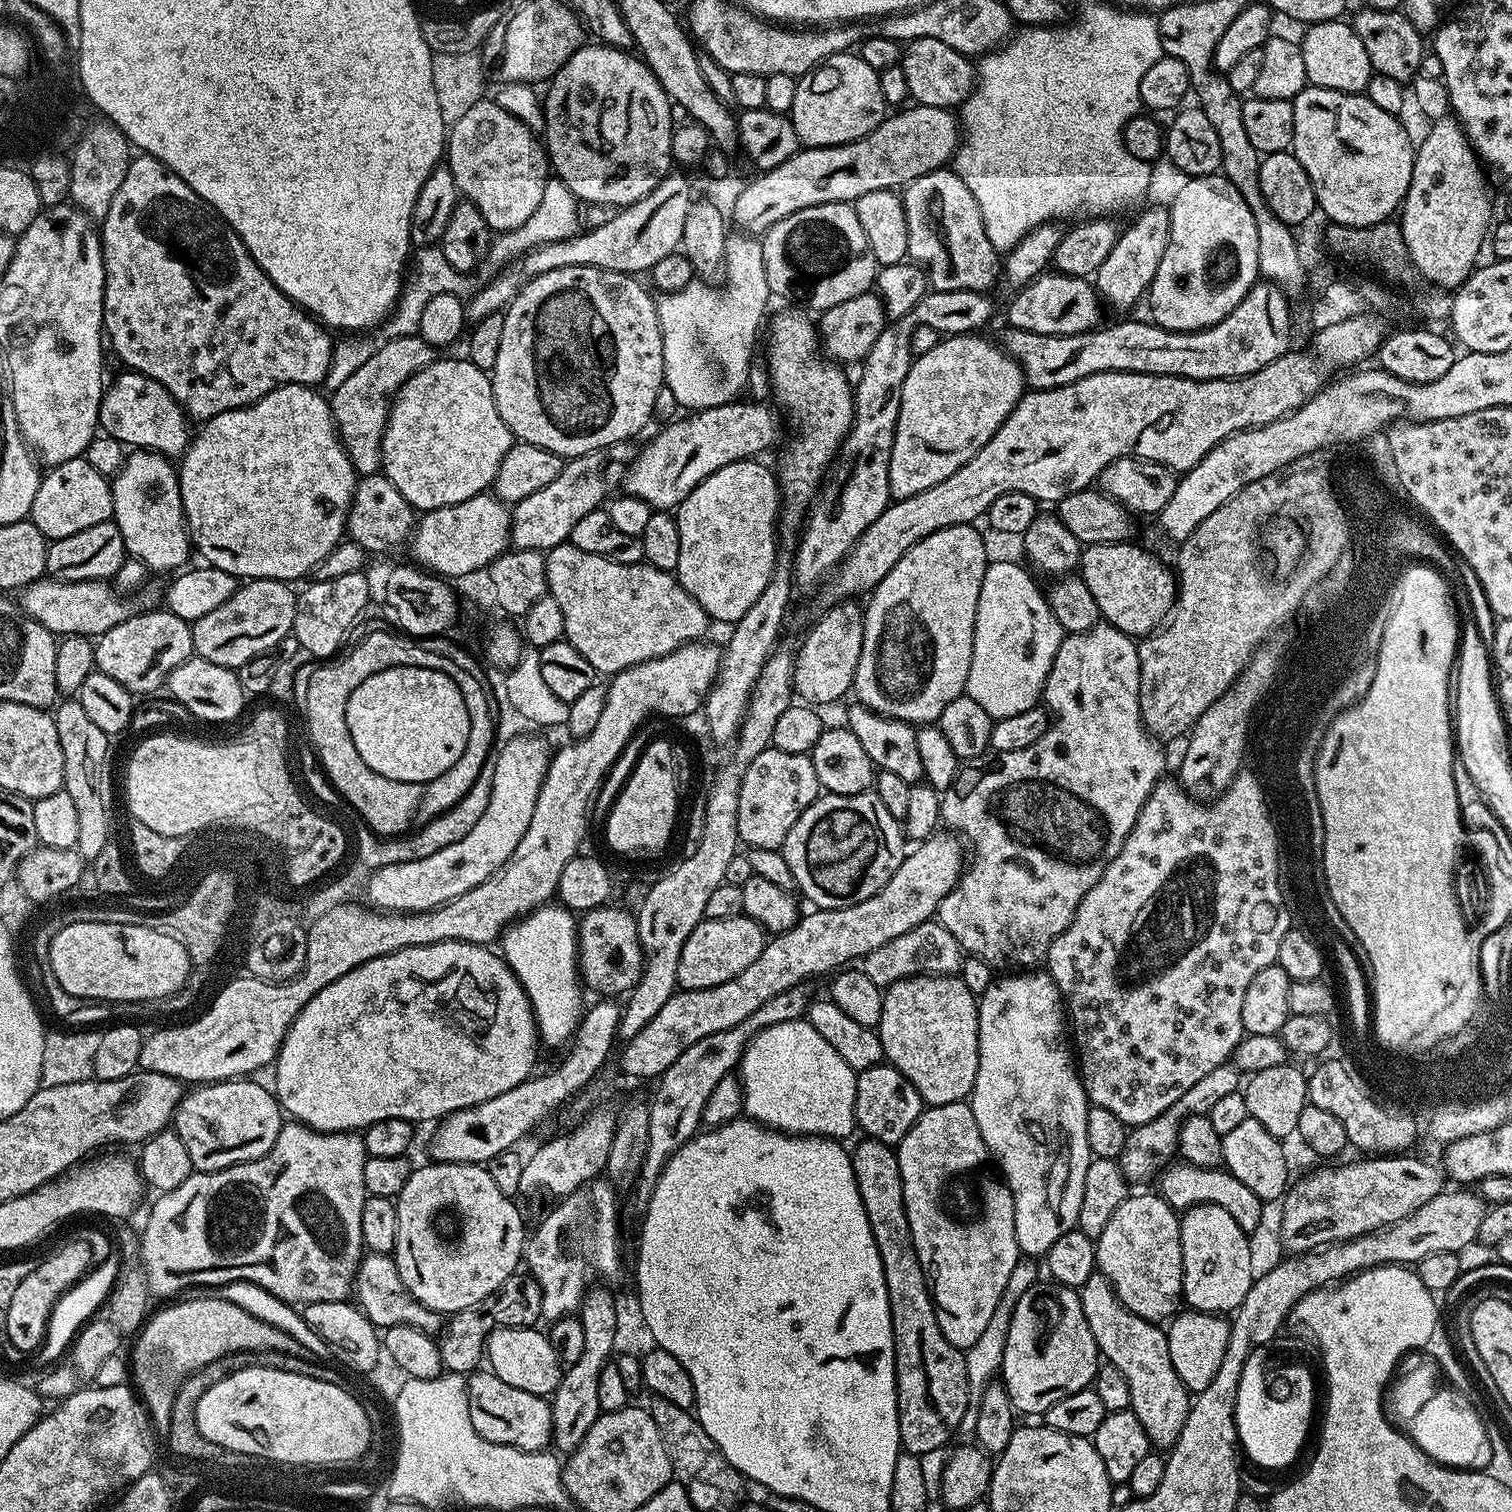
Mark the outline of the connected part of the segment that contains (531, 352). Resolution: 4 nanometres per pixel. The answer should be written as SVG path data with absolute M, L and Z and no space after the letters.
M566 266L562 270L550 270L531 280L508 305L504 312L502 346L498 350L498 362L493 366L490 375L498 414L517 441L542 446L561 458L571 458L587 452L596 452L599 448L608 448L612 444L631 441L633 439L631 436L638 435L647 426L648 420L653 419L654 398L658 398L658 390L665 387L662 334L656 317L656 301L651 295L648 297L649 289L647 287L644 289L636 280L639 279L635 275L626 272L611 272L605 268L586 266Z

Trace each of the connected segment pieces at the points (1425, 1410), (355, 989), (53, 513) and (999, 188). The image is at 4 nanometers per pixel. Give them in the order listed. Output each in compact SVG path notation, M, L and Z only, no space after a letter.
M1439 1389L1410 1423L1410 1438L1437 1464L1461 1470L1483 1470L1491 1462L1486 1425L1465 1393Z
M461 940L403 948L374 958L350 970L350 974L338 978L338 982L330 982L326 990L318 990L318 994L314 994L314 998L306 1002L298 1018L294 1018L290 1030L284 1035L284 1041L280 1043L280 1051L276 1054L274 1095L280 1101L281 1109L287 1115L289 1112L293 1121L305 1124L315 1132L356 1132L370 1127L374 1122L390 1118L439 1122L452 1112L472 1108L490 1098L498 1098L498 1094L506 1094L506 1090L514 1090L514 1086L529 1079L534 1072L532 1067L536 1064L536 1048L540 1044L540 1033L536 1031L536 1015L526 990L520 985L512 969L492 951L491 947L483 944L467 944Z
M86 458L49 467L43 473L38 494L34 494L30 519L49 542L70 538L70 534L78 534L78 530L87 530L90 526L98 526L98 522L112 520L112 485L109 477L99 473Z
M1088 4L1075 13L1071 22L1059 26L1024 26L1007 42L994 52L979 57L976 69L976 83L958 112L963 136L959 148L954 155L954 170L966 186L970 186L970 194L974 194L974 202L978 202L978 210L982 210L982 222L986 226L986 238L996 247L997 253L1007 254L1015 244L1022 242L1026 234L1030 234L1045 222L1075 221L1077 218L1108 218L1111 212L1124 212L1131 204L1136 204L1148 192L1152 184L1152 172L1149 161L1134 158L1124 145L1124 127L1138 115L1141 115L1140 87L1142 74L1154 66L1164 55L1160 45L1160 26L1155 15L1144 10L1129 10L1123 6L1111 8L1108 4Z

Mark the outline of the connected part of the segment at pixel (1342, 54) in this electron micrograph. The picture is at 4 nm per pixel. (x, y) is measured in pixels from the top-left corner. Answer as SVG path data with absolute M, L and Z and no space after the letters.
M1343 19L1311 25L1307 29L1304 40L1299 41L1302 50L1302 62L1306 65L1306 78L1313 88L1329 88L1339 92L1363 93L1372 77L1370 54L1366 54L1366 46L1362 46L1362 38L1358 38L1356 29Z

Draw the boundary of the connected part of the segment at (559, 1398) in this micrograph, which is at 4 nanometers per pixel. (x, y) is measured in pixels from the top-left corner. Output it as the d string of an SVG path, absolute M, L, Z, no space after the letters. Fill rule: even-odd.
M593 1286L588 1289L584 1301L580 1304L578 1315L582 1322L583 1349L578 1362L567 1365L560 1377L560 1385L550 1397L552 1406L552 1444L560 1454L571 1454L586 1438L586 1430L594 1426L601 1411L598 1406L598 1374L613 1359L614 1329L617 1323L615 1314L616 1296L608 1293L604 1286ZM600 1287L600 1288L599 1288Z

